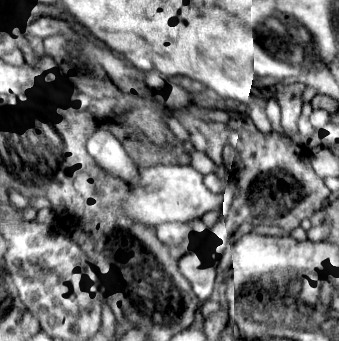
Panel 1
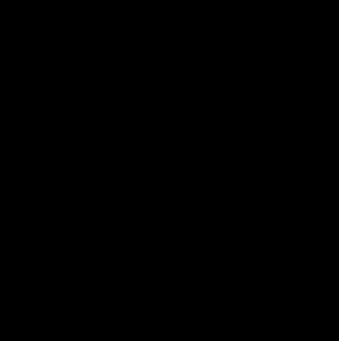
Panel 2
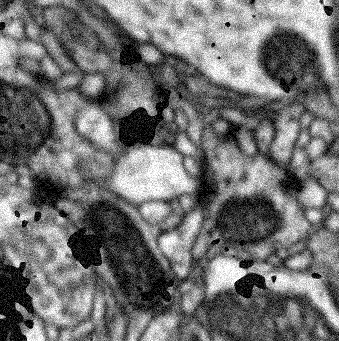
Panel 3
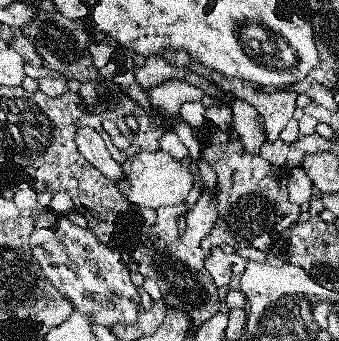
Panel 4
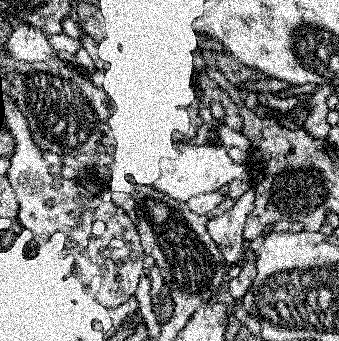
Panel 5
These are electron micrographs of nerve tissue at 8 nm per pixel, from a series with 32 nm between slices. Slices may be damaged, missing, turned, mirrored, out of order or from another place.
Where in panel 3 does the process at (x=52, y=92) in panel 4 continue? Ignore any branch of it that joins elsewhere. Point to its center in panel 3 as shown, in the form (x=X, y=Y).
(x=49, y=69)

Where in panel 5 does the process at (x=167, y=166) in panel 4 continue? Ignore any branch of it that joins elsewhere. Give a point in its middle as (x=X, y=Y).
(x=182, y=171)

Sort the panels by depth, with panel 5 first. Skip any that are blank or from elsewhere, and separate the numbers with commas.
5, 3, 1, 4

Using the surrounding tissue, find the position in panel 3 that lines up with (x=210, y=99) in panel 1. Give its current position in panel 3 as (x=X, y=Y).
(x=202, y=84)

